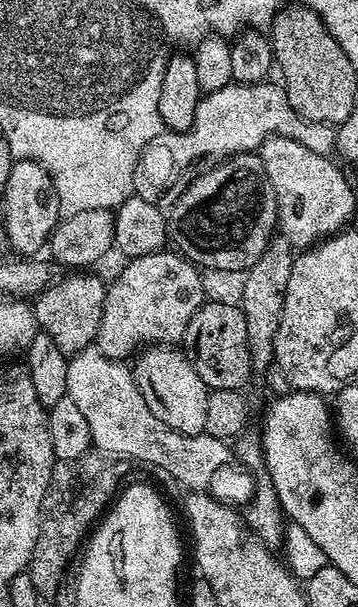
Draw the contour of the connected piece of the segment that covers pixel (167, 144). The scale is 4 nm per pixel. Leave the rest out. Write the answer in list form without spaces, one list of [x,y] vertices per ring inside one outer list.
[[[272,80],[260,81],[257,84],[233,82],[218,91],[205,93],[200,99],[198,110],[195,111],[195,122],[192,128],[185,132],[162,130],[159,136],[152,138],[143,147],[138,162],[135,164],[132,183],[135,195],[151,204],[170,206],[188,189],[201,172],[212,169],[239,153],[257,151],[271,135],[294,138],[295,141],[300,141],[302,146],[309,147],[316,154],[329,157],[336,149],[337,127],[332,124],[304,120],[291,106],[288,92],[285,91],[283,85],[273,82]]]

